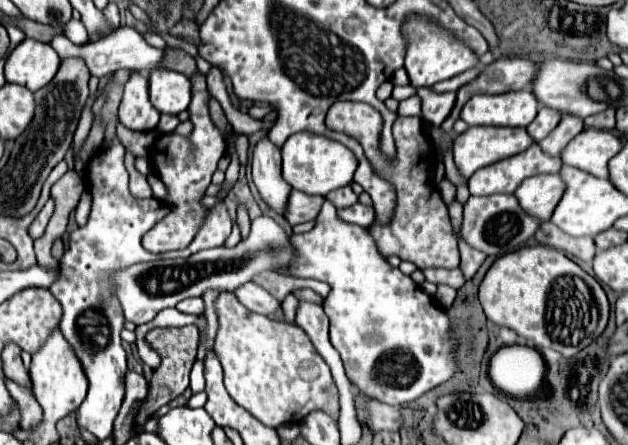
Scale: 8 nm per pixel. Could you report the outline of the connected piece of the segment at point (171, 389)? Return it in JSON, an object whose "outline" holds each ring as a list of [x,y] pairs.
{"outline":[[[184,326],[184,328],[154,328],[146,334],[146,340],[150,346],[162,356],[162,364],[158,370],[152,374],[150,382],[150,392],[148,398],[144,400],[138,416],[136,416],[136,426],[144,424],[152,412],[156,412],[160,406],[168,404],[176,396],[180,396],[188,388],[188,376],[192,370],[192,364],[196,360],[196,350],[198,350],[198,328],[196,326]]]}

